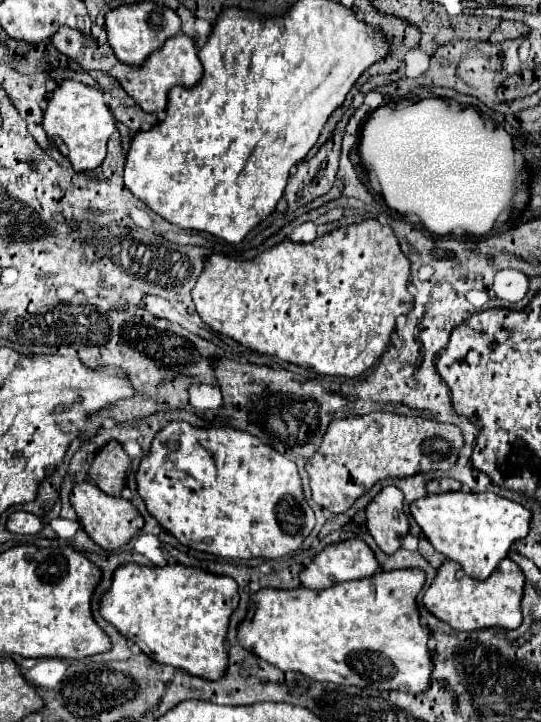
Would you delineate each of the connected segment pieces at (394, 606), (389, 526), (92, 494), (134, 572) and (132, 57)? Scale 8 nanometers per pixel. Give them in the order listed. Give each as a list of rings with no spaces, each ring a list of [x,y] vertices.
[[[348,539],[328,545],[300,573],[304,587],[288,591],[260,589],[252,597],[248,615],[238,627],[240,645],[244,645],[244,649],[252,651],[264,661],[280,667],[282,671],[300,671],[316,681],[368,687],[376,691],[384,689],[406,693],[426,691],[430,687],[434,669],[434,659],[428,649],[432,631],[420,623],[420,613],[416,605],[416,597],[424,587],[426,573],[422,569],[396,569],[396,571],[378,569],[380,565],[374,557],[374,551],[362,539]]]
[[[384,487],[374,501],[366,507],[368,531],[376,539],[384,553],[400,549],[402,539],[410,531],[408,517],[404,513],[404,495],[398,487]]]
[[[86,481],[78,483],[70,495],[70,501],[72,501],[72,507],[76,509],[80,523],[84,527],[84,531],[88,533],[88,537],[106,551],[114,551],[114,549],[128,545],[130,539],[136,533],[140,533],[144,527],[142,515],[130,501],[126,501],[122,497],[110,497],[92,483],[86,483]]]
[[[122,565],[114,573],[110,591],[102,597],[100,613],[112,623],[126,639],[134,641],[150,659],[172,665],[188,671],[194,677],[218,681],[228,669],[228,649],[226,633],[228,621],[234,609],[238,607],[238,583],[226,575],[212,575],[202,569],[184,567],[184,565],[166,565],[166,567],[146,567],[146,565]]]
[[[154,1],[120,5],[106,15],[106,33],[108,43],[114,49],[114,55],[126,65],[142,65],[154,51],[158,51],[164,41],[180,33],[180,17],[170,7],[158,5]]]

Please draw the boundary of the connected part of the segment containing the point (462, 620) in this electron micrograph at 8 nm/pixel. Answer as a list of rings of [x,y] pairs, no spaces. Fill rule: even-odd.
[[[506,557],[500,561],[500,567],[484,581],[476,581],[468,575],[458,577],[460,565],[454,561],[446,561],[432,581],[430,589],[424,593],[424,607],[434,613],[438,619],[448,623],[458,631],[476,631],[486,627],[502,627],[502,629],[518,629],[522,625],[522,609],[520,601],[524,597],[524,573],[522,569]]]

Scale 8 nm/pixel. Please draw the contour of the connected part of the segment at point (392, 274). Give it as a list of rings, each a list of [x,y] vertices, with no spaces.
[[[364,219],[360,223],[352,223],[352,225],[340,227],[332,233],[326,233],[326,235],[314,239],[312,243],[282,241],[282,243],[274,245],[272,249],[264,251],[262,255],[258,255],[256,259],[250,259],[250,261],[234,259],[221,254],[212,254],[208,257],[208,267],[202,271],[202,275],[196,281],[196,287],[192,289],[192,299],[194,299],[194,305],[196,305],[196,311],[198,311],[200,319],[206,325],[210,325],[218,333],[224,333],[224,335],[232,337],[234,341],[242,343],[244,347],[248,347],[252,351],[258,351],[262,355],[276,355],[282,361],[294,363],[294,365],[304,367],[304,369],[312,369],[314,373],[320,373],[320,375],[354,379],[354,377],[360,377],[366,369],[370,369],[374,365],[374,361],[388,349],[390,335],[396,327],[396,317],[398,315],[408,315],[412,311],[414,297],[408,293],[408,277],[410,277],[410,261],[402,253],[392,227],[380,225],[378,219]]]

